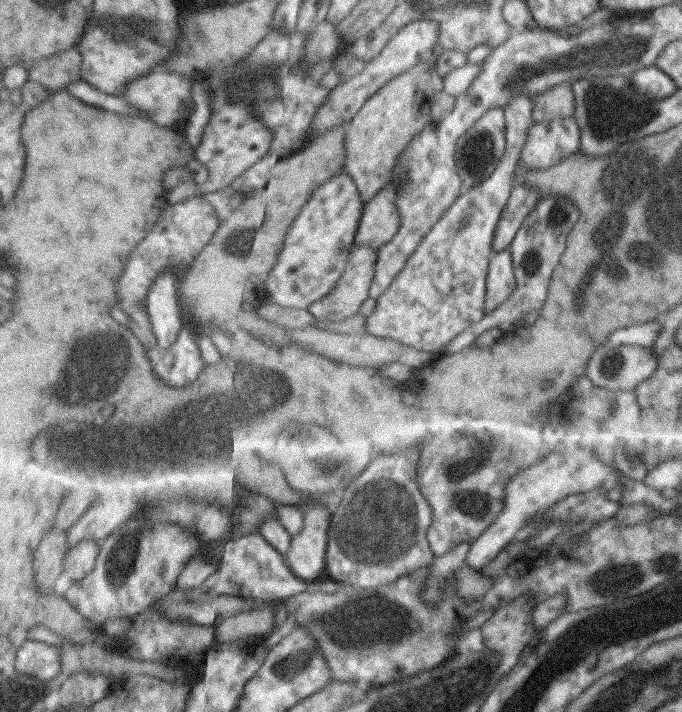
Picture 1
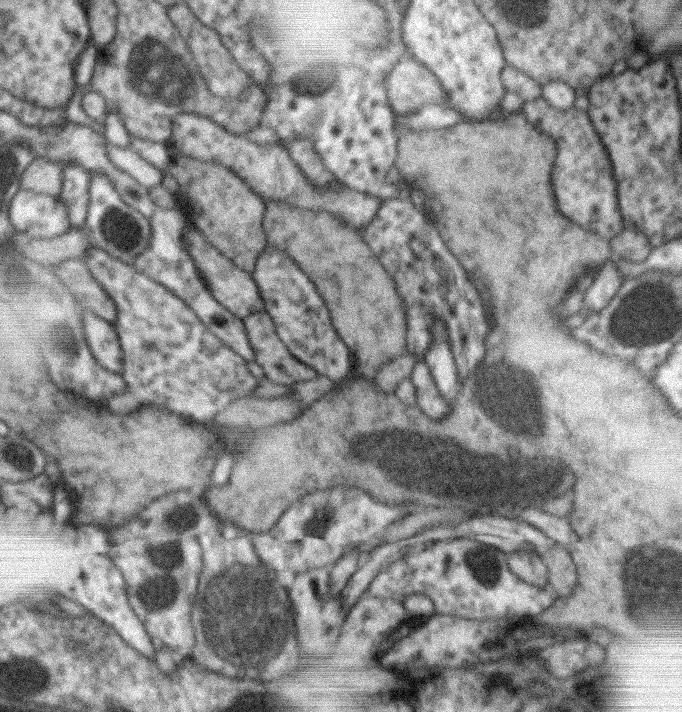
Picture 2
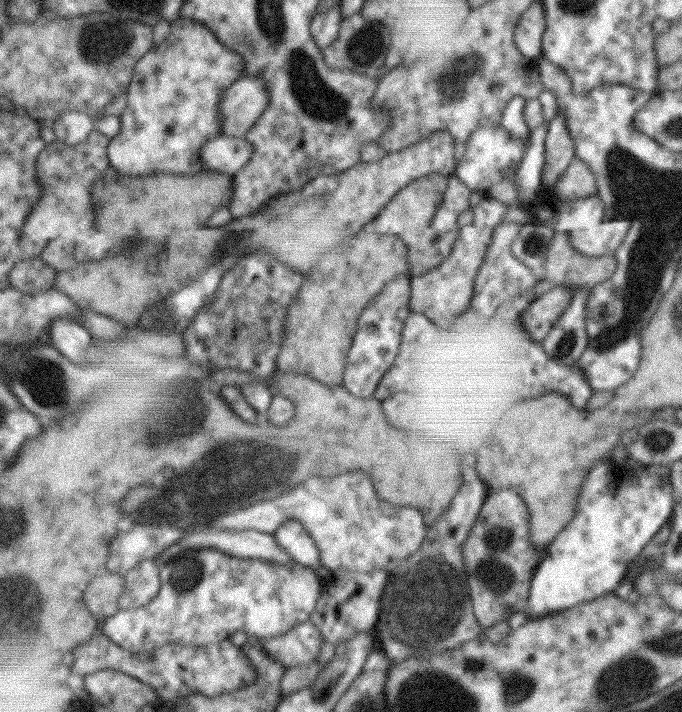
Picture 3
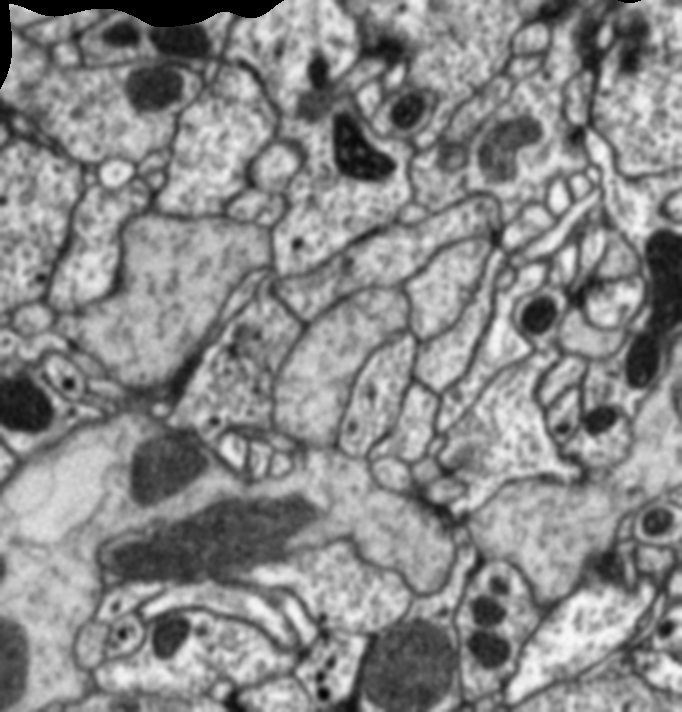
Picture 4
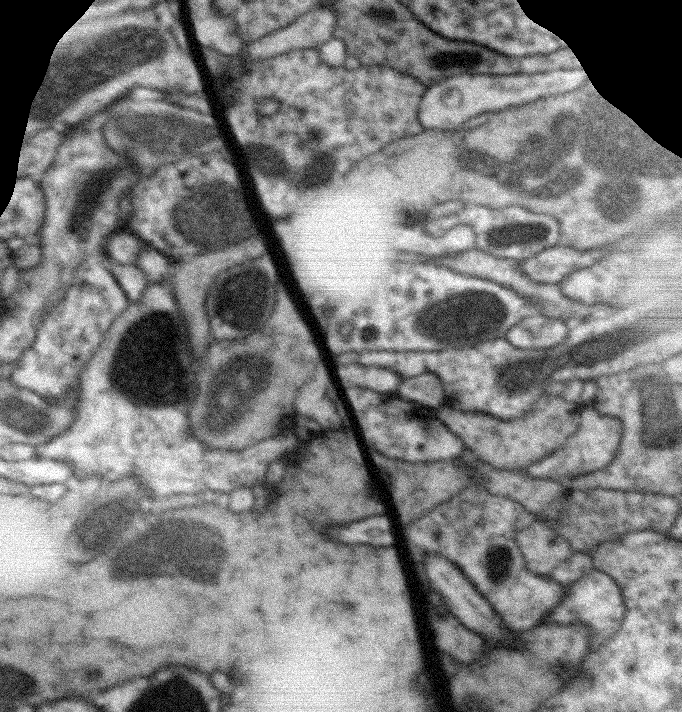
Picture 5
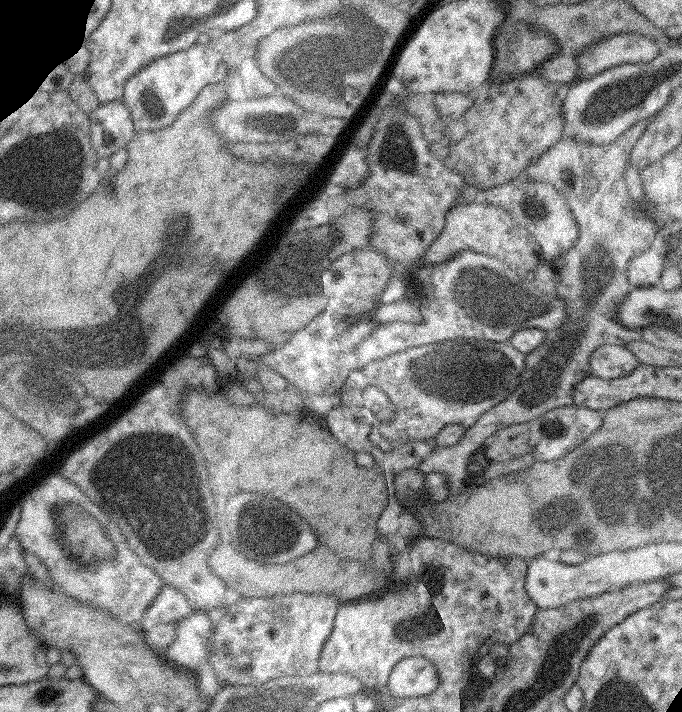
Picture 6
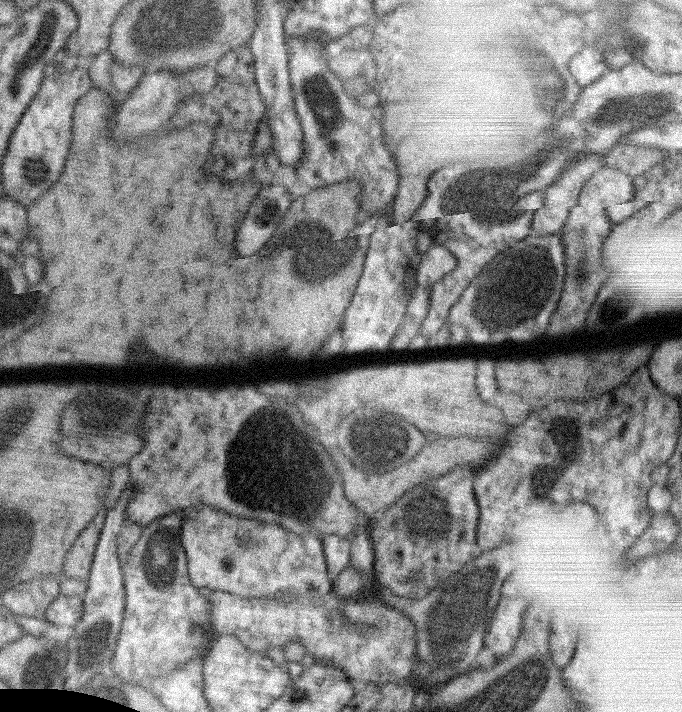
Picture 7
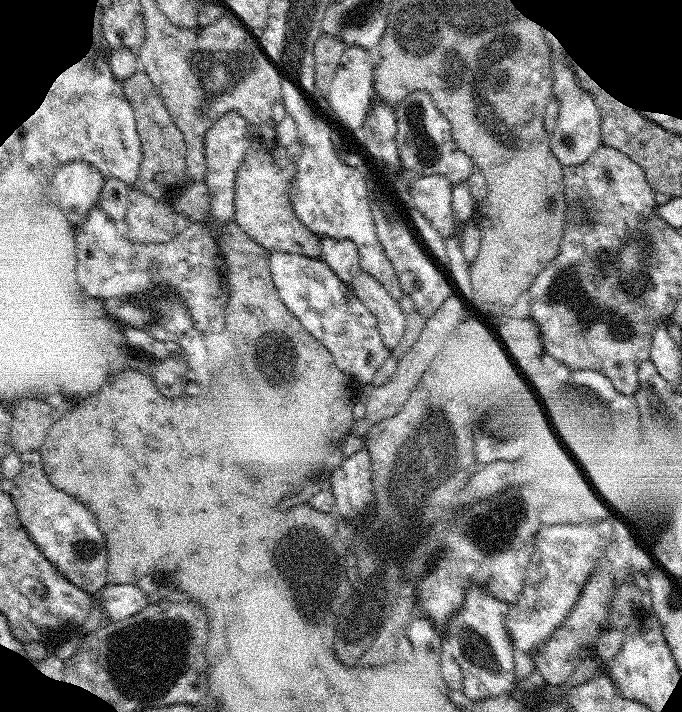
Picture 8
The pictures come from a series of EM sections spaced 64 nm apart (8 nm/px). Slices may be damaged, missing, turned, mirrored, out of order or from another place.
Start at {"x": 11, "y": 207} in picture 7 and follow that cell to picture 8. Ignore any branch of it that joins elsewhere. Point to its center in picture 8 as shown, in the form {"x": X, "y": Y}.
{"x": 120, "y": 600}

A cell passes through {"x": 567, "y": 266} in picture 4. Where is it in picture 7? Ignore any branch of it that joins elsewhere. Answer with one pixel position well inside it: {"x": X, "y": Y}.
{"x": 548, "y": 220}

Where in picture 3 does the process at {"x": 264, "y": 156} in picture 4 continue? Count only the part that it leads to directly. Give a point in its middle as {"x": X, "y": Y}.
{"x": 245, "y": 101}

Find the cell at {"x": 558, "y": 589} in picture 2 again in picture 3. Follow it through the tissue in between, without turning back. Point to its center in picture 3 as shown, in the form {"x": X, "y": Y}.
{"x": 104, "y": 597}

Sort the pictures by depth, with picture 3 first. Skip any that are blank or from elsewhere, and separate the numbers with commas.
3, 4, 2, 1, 8, 5, 7, 6

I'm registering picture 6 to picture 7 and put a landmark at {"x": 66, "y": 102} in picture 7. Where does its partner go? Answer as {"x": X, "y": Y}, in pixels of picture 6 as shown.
{"x": 208, "y": 77}

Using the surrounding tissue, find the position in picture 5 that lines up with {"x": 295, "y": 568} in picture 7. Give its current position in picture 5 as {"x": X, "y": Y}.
{"x": 89, "y": 296}

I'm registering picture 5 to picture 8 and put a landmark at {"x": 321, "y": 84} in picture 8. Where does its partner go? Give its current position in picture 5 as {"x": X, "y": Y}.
{"x": 612, "y": 308}

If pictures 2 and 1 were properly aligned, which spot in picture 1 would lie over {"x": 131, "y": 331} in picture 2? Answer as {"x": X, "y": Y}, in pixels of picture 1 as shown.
{"x": 476, "y": 263}

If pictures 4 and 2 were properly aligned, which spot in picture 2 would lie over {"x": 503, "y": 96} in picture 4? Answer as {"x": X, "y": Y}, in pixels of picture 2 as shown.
{"x": 171, "y": 17}

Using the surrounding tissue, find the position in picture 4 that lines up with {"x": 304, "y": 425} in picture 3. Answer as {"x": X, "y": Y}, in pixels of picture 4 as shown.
{"x": 299, "y": 483}

